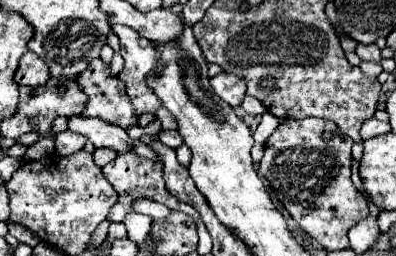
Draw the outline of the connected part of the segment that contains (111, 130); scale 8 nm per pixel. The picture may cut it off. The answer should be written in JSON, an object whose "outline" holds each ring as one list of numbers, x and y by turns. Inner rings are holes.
{"outline":[[74,115,68,119,68,129,88,137,94,143,94,147,110,147,116,153,132,151,134,139,122,127,106,125,106,121,100,121,98,117,90,119,90,117]]}

